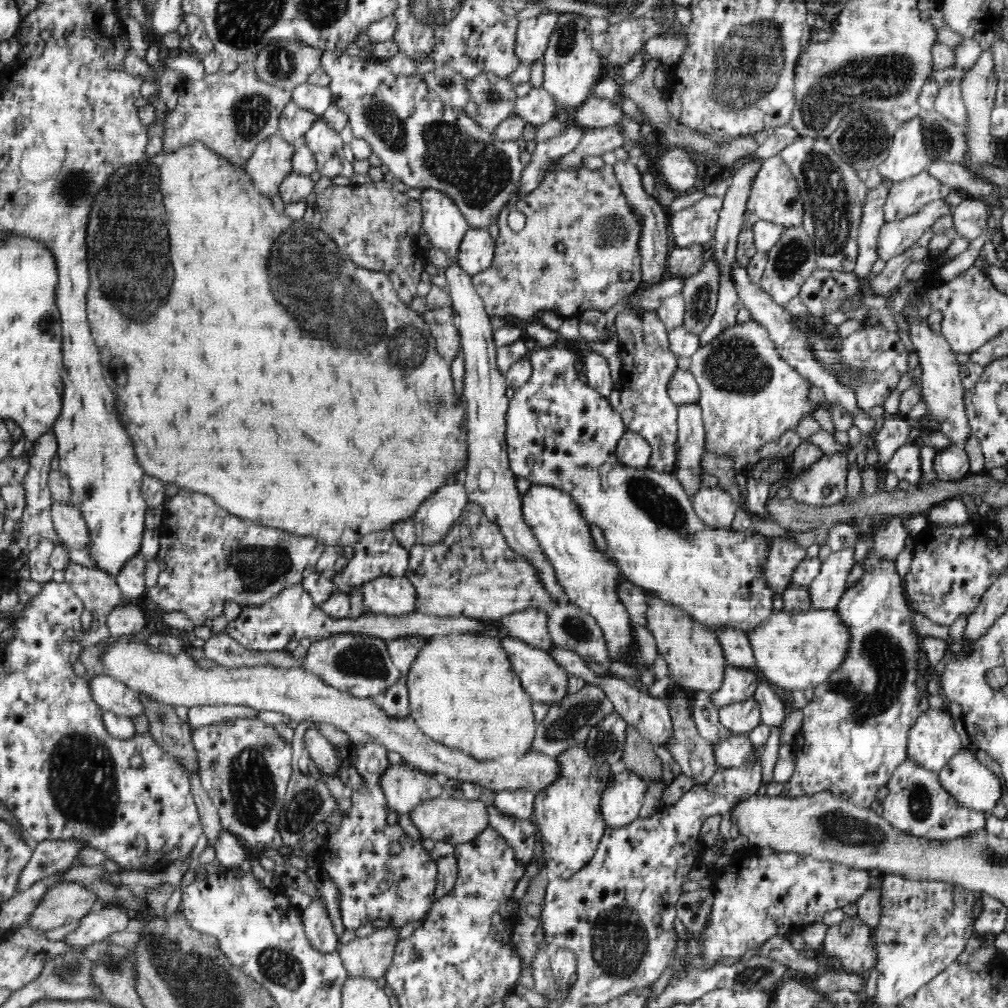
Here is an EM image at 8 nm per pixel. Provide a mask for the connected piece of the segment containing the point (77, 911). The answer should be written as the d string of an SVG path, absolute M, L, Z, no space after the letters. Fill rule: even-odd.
M81 883L54 884L32 910L28 924L54 930L58 926L80 922L98 906L98 900L95 893Z

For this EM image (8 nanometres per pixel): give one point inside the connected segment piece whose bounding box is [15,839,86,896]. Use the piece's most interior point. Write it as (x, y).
(49, 857)

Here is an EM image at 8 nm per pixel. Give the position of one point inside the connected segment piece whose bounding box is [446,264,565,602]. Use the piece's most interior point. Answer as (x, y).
(489, 482)

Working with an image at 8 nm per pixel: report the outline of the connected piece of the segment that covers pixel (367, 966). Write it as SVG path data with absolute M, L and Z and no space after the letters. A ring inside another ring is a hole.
M388 919L385 927L378 927L364 939L355 938L347 944L340 945L338 947L339 955L348 973L348 977L378 979L382 982L385 972L392 962L394 951L399 942L398 940L400 940L399 935L400 927L391 924Z

